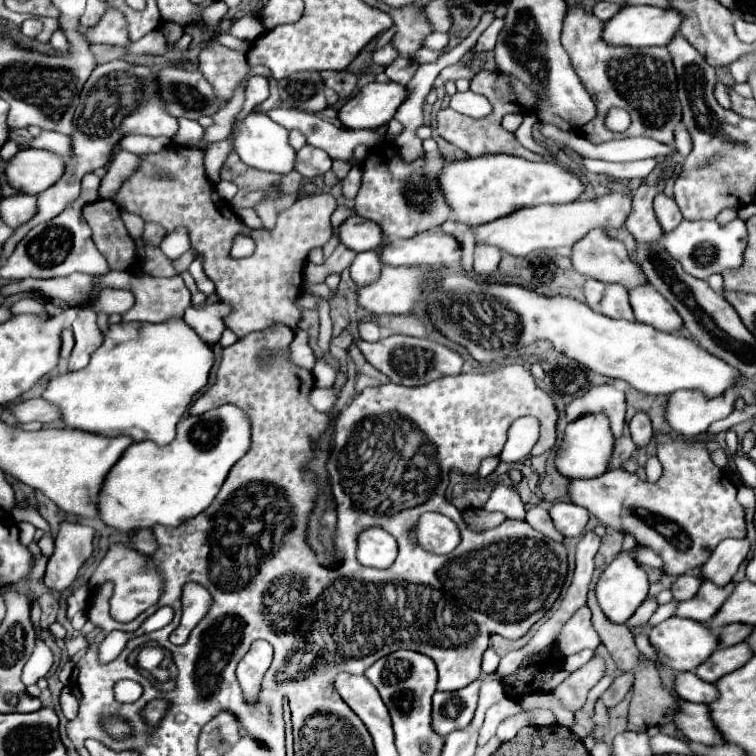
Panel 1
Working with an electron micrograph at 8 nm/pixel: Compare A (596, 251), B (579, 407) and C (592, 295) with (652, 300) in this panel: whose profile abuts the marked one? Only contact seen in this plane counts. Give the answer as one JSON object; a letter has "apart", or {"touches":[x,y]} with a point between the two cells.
{"A":{"touches":[638,286]},"B":"apart","C":"apart"}

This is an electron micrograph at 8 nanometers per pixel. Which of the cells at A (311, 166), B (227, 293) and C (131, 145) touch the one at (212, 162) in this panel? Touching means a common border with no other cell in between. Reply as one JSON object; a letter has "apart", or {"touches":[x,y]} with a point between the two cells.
{"A":"apart","B":{"touches":[205,169]},"C":"apart"}

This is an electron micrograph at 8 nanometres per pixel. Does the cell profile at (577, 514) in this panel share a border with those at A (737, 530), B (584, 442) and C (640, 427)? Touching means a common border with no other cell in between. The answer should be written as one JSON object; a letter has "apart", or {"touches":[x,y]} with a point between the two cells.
{"A":{"touches":[585,508]},"B":"apart","C":"apart"}

